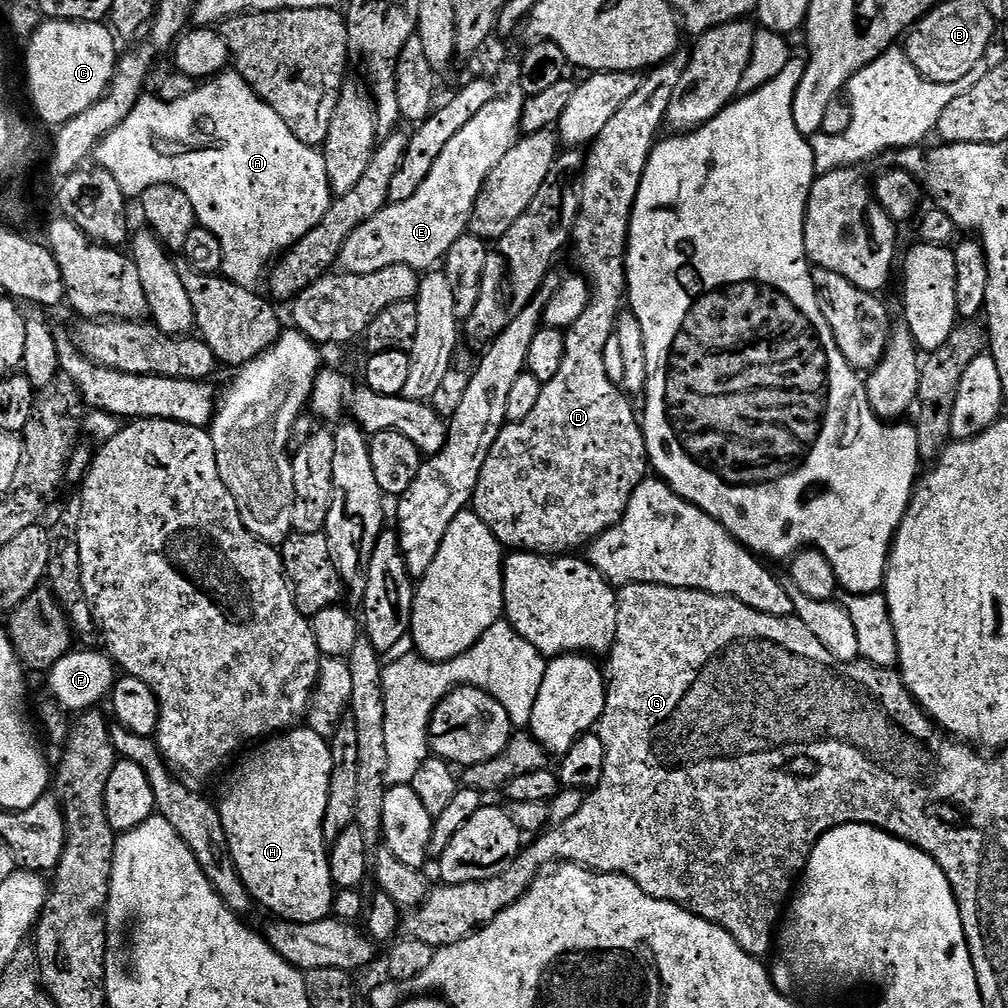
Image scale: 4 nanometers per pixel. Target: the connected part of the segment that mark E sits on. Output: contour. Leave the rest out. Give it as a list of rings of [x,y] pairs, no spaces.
[[[516,92],[509,96],[501,94],[486,102],[486,106],[446,142],[446,150],[442,150],[438,162],[434,162],[434,170],[430,170],[426,182],[418,186],[414,195],[389,203],[350,234],[340,252],[339,263],[353,271],[372,271],[395,264],[410,264],[420,270],[439,265],[436,263],[451,253],[454,242],[469,231],[468,223],[473,223],[489,174],[522,135],[526,100]]]

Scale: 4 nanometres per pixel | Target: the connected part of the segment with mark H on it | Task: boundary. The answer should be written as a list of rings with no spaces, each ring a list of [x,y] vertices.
[[[297,726],[288,729],[287,732],[269,736],[259,746],[253,747],[247,753],[244,765],[240,768],[240,777],[236,780],[236,785],[228,792],[224,804],[219,805],[221,821],[224,824],[225,834],[228,835],[229,848],[232,851],[233,862],[239,872],[239,877],[243,885],[250,891],[257,892],[264,900],[269,900],[272,904],[277,904],[280,908],[285,908],[285,913],[299,918],[301,921],[326,920],[333,915],[333,904],[336,900],[338,885],[332,875],[332,861],[330,859],[330,844],[325,840],[323,834],[324,819],[326,818],[327,800],[330,798],[331,776],[332,776],[332,749],[329,741],[324,741],[324,736],[320,732],[315,732],[312,728]]]

